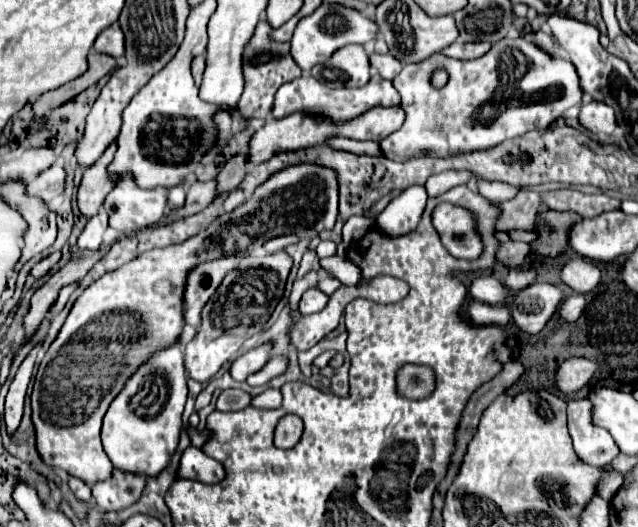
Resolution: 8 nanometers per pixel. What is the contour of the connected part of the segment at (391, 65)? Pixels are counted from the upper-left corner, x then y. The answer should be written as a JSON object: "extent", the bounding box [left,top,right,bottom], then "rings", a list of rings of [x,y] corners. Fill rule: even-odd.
{"extent":[370,54,402,80],"rings":[[[372,54],[370,56],[370,64],[374,66],[374,70],[382,76],[382,78],[386,78],[386,80],[392,80],[400,70],[402,70],[402,64],[396,60],[396,58],[392,58],[390,54]]]}

